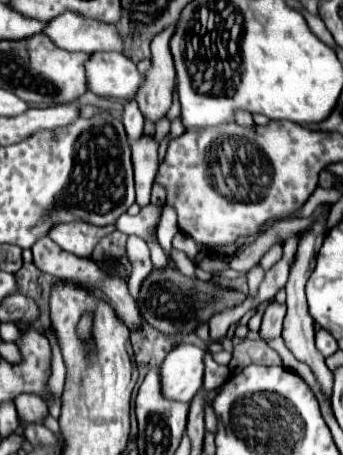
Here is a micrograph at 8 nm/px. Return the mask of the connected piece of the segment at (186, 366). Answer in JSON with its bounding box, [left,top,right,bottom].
[161,344,205,400]

